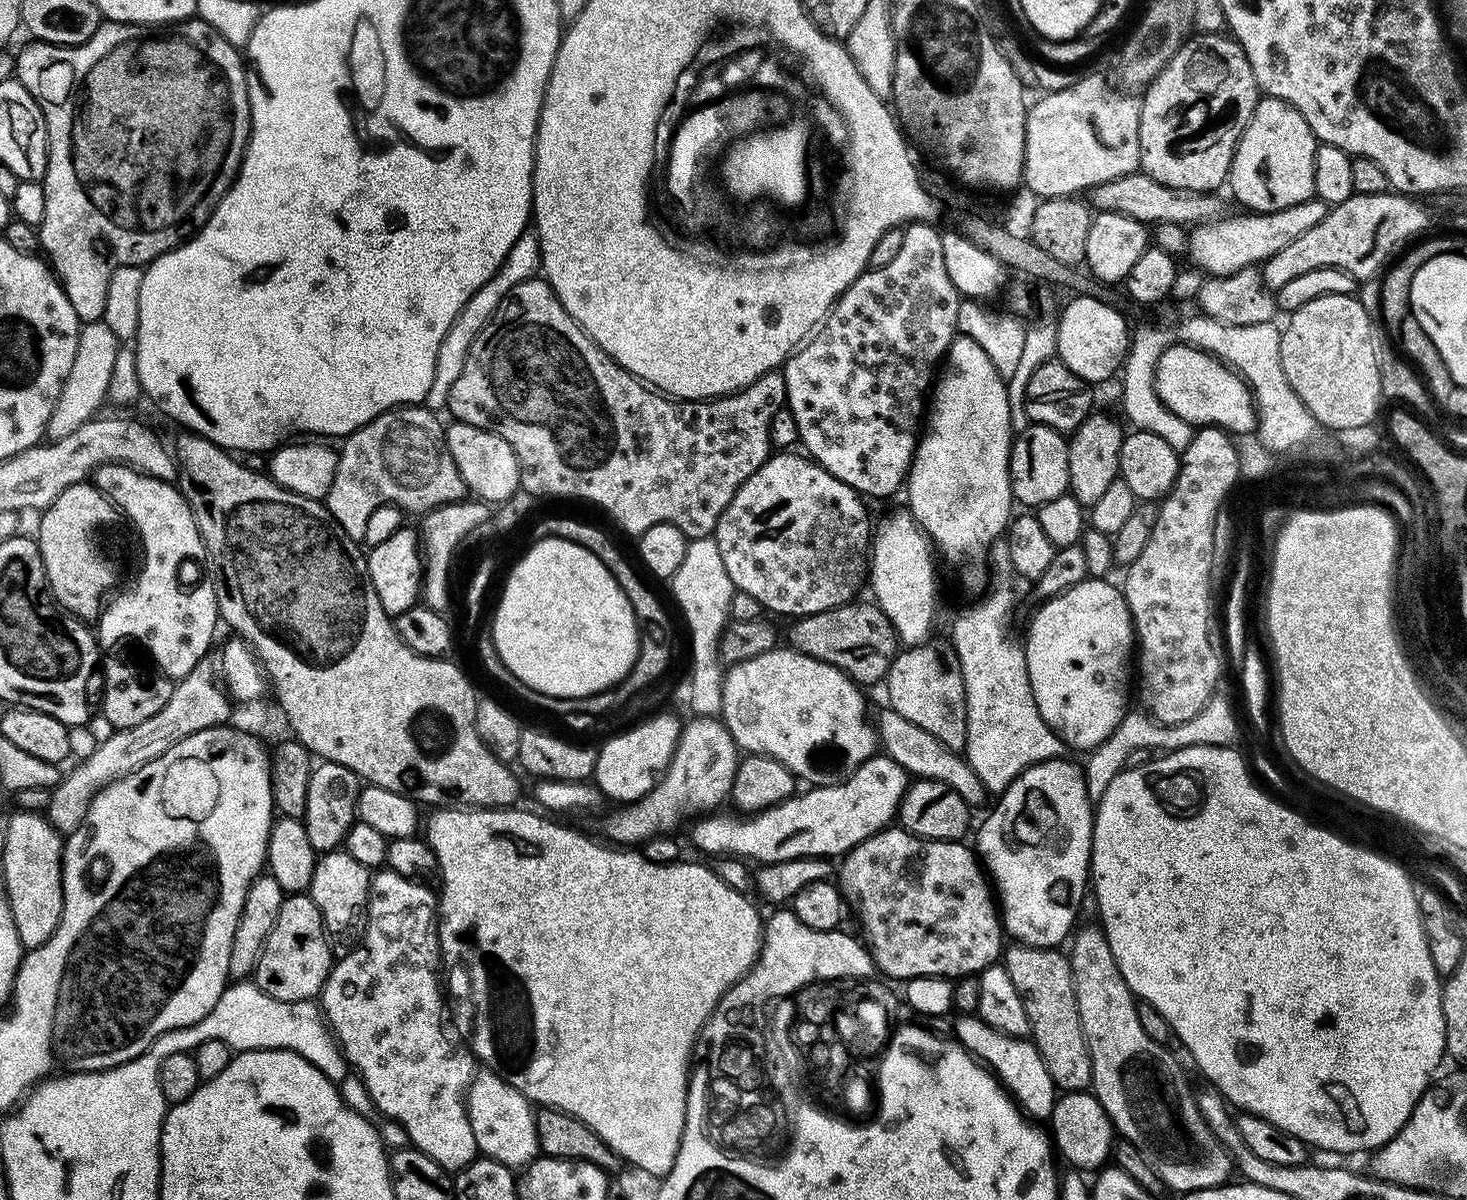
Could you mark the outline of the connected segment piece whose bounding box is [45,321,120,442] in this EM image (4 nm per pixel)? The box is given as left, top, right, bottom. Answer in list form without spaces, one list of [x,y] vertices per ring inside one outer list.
[[[103,321],[84,324],[81,327],[74,363],[66,382],[63,383],[56,409],[51,412],[50,422],[45,428],[45,437],[49,441],[66,438],[101,411],[99,408],[106,402],[119,349],[120,341]]]

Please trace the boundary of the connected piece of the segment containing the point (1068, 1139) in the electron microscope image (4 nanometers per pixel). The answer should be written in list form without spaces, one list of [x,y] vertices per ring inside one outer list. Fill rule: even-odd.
[[[1091,1091],[1066,1092],[1063,1093],[1052,1105],[1052,1124],[1051,1139],[1054,1141],[1054,1148],[1069,1160],[1073,1169],[1081,1173],[1095,1173],[1103,1169],[1109,1163],[1110,1157],[1114,1152],[1114,1129],[1112,1120],[1106,1114],[1102,1102],[1093,1096]],[[1056,1139],[1056,1140],[1055,1140]],[[1108,1160],[1108,1161],[1107,1161]],[[1096,1168],[1096,1169],[1095,1169]]]

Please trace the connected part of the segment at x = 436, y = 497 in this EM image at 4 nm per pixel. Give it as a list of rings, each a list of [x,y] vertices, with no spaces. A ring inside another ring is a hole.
[[[427,406],[392,408],[343,437],[344,449],[339,449],[334,486],[330,486],[326,503],[351,540],[363,541],[370,514],[384,504],[396,505],[408,514],[423,514],[469,495],[450,458],[445,425],[436,416]]]

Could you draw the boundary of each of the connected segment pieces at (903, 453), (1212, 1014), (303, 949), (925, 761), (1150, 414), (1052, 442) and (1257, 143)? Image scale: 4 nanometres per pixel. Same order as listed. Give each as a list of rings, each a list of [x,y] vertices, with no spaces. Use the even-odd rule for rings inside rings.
[[[913,222],[904,229],[896,228],[896,236],[904,237],[902,238],[902,246],[896,244],[896,240],[892,240],[894,258],[884,256],[884,260],[880,260],[881,268],[869,267],[865,270],[836,299],[831,312],[825,316],[823,324],[820,325],[815,335],[803,346],[797,348],[782,365],[784,381],[786,382],[786,412],[792,415],[792,420],[796,423],[796,432],[800,435],[801,442],[804,443],[805,449],[803,448],[803,451],[817,464],[821,464],[830,474],[834,474],[834,478],[846,482],[846,486],[850,486],[865,498],[892,496],[899,488],[901,491],[916,452],[918,433],[921,431],[922,421],[926,416],[926,397],[933,387],[938,365],[945,359],[948,348],[958,336],[956,323],[958,322],[957,314],[962,297],[954,286],[954,282],[950,282],[950,274],[946,274],[946,254],[942,254],[941,229],[932,227],[936,226],[928,222]]]
[[[1210,744],[1192,745],[1184,752],[1180,750],[1169,750],[1165,756],[1157,755],[1146,766],[1137,768],[1125,768],[1119,772],[1106,786],[1106,790],[1100,795],[1098,803],[1094,808],[1092,825],[1092,867],[1090,869],[1090,884],[1096,888],[1096,904],[1100,907],[1099,927],[1103,929],[1106,942],[1109,943],[1110,953],[1114,956],[1118,970],[1125,979],[1132,991],[1132,995],[1139,998],[1143,1003],[1154,1006],[1166,1022],[1170,1022],[1175,1039],[1181,1040],[1188,1047],[1194,1063],[1200,1067],[1200,1072],[1209,1080],[1209,1085],[1214,1086],[1233,1109],[1240,1112],[1252,1112],[1256,1116],[1266,1118],[1266,1122],[1274,1122],[1286,1134],[1294,1134],[1302,1143],[1308,1145],[1309,1149],[1316,1150],[1324,1146],[1330,1152],[1368,1152],[1371,1153],[1383,1144],[1388,1144],[1402,1130],[1402,1126],[1412,1116],[1416,1104],[1425,1092],[1429,1091],[1428,1079],[1432,1071],[1440,1064],[1440,1059],[1446,1056],[1445,1031],[1443,1018],[1443,998],[1441,996],[1442,977],[1436,972],[1434,962],[1431,961],[1430,950],[1427,948],[1427,938],[1423,930],[1423,920],[1420,917],[1418,892],[1414,888],[1408,888],[1407,877],[1409,873],[1404,868],[1393,868],[1376,859],[1376,856],[1365,855],[1355,848],[1348,847],[1348,844],[1341,843],[1341,840],[1333,839],[1329,834],[1319,832],[1316,828],[1309,827],[1304,820],[1297,819],[1292,812],[1284,811],[1284,808],[1276,807],[1271,800],[1264,799],[1260,792],[1252,788],[1251,782],[1245,773],[1249,765],[1244,763],[1242,757],[1235,752],[1235,747],[1216,747]]]
[[[307,894],[285,895],[274,922],[274,930],[264,940],[264,949],[256,963],[254,982],[270,998],[298,1002],[319,997],[334,963],[333,945],[324,927],[324,919]]]
[[[885,710],[877,720],[875,717],[874,727],[878,733],[878,744],[883,755],[894,758],[898,766],[908,771],[909,777],[934,780],[937,785],[955,792],[969,806],[976,806],[983,802],[984,796],[986,797],[984,783],[980,781],[978,774],[968,765],[967,759],[959,751],[948,749],[933,734],[927,733],[921,726],[907,721],[901,714],[891,710]]]
[[[1144,328],[1137,336],[1135,333],[1130,344],[1130,351],[1124,357],[1122,365],[1124,381],[1120,384],[1120,404],[1124,407],[1123,419],[1125,421],[1128,419],[1133,429],[1158,434],[1158,438],[1164,439],[1170,446],[1174,446],[1176,452],[1182,453],[1192,440],[1193,425],[1174,415],[1156,393],[1156,363],[1173,340],[1174,336],[1171,336],[1164,328]]]
[[[1029,423],[1028,427],[1015,433],[1009,454],[1009,480],[1012,499],[1017,505],[1025,504],[1025,509],[1035,510],[1068,492],[1070,462],[1068,461],[1068,441],[1061,433],[1048,425]]]
[[[1264,96],[1256,103],[1252,119],[1243,125],[1240,139],[1236,141],[1231,153],[1232,165],[1228,168],[1228,180],[1232,183],[1232,192],[1240,204],[1245,204],[1249,213],[1277,212],[1290,206],[1298,206],[1298,202],[1313,199],[1315,193],[1315,156],[1318,141],[1310,130],[1306,118],[1294,110],[1285,100],[1273,96]]]

